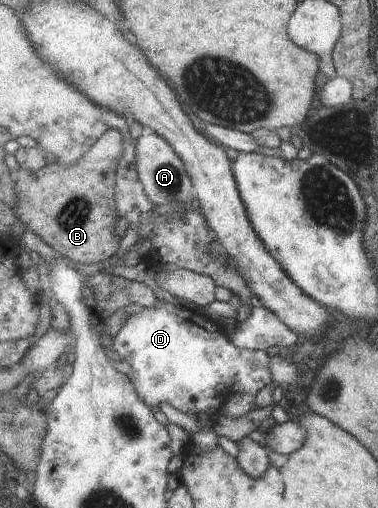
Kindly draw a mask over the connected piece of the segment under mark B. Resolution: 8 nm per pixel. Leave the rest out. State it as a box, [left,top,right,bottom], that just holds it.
[16,129,124,265]

